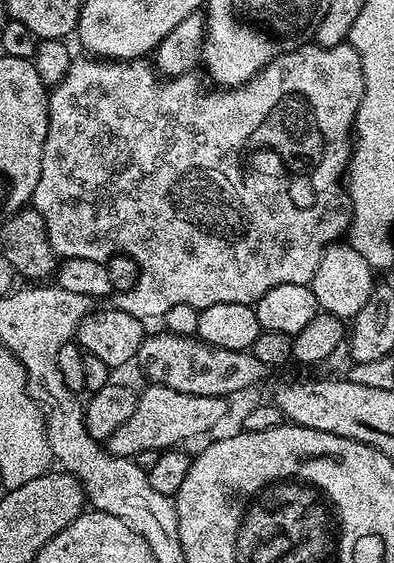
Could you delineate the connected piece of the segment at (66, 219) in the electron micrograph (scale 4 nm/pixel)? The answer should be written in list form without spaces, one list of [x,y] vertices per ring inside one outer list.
[[[316,43],[299,45],[295,51],[279,55],[271,64],[264,65],[246,85],[217,87],[212,90],[214,93],[208,93],[201,86],[200,79],[193,73],[185,73],[181,77],[162,79],[156,68],[145,59],[138,59],[136,61],[106,61],[92,55],[86,56],[84,59],[86,61],[74,59],[71,67],[67,71],[67,75],[63,75],[61,82],[52,86],[51,92],[49,93],[49,122],[47,123],[47,139],[43,143],[43,171],[39,171],[39,187],[35,187],[35,195],[31,202],[32,208],[37,209],[39,215],[43,215],[43,219],[47,223],[49,242],[58,258],[78,257],[79,259],[91,259],[92,261],[104,261],[107,263],[113,257],[117,257],[122,253],[131,259],[135,259],[135,263],[139,263],[139,267],[141,268],[141,278],[135,291],[139,295],[139,317],[142,319],[150,319],[149,317],[157,317],[157,319],[164,318],[165,313],[171,311],[171,307],[176,307],[179,303],[187,303],[187,307],[195,307],[198,311],[212,307],[215,303],[243,303],[244,305],[253,305],[263,295],[267,295],[267,291],[271,291],[271,287],[279,287],[283,283],[309,285],[312,282],[315,271],[319,271],[319,261],[323,259],[327,247],[334,244],[338,239],[344,238],[351,224],[349,195],[342,181],[346,176],[347,166],[351,156],[351,138],[355,133],[357,112],[359,111],[361,100],[365,94],[363,67],[353,45],[346,43],[336,45],[330,49],[325,49],[322,45]]]

